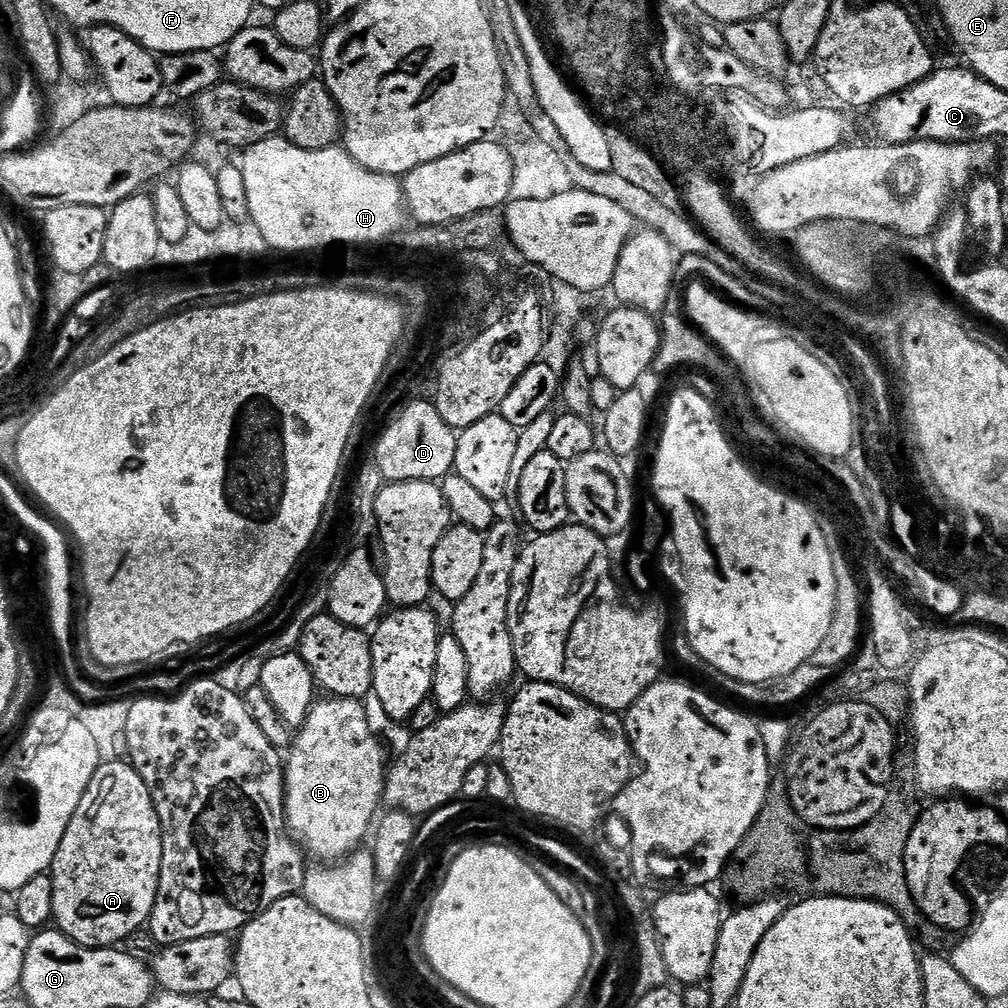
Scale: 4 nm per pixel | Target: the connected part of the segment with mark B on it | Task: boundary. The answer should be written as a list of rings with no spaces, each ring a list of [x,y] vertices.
[[[317,699],[286,752],[284,809],[288,815],[288,831],[309,857],[317,856],[322,860],[320,862],[340,862],[351,856],[365,843],[382,808],[386,775],[384,748],[372,733],[372,724],[364,706],[359,700]]]

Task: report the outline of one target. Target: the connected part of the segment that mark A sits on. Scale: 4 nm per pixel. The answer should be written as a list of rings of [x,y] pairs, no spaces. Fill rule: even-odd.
[[[124,760],[101,763],[94,778],[90,778],[90,786],[86,786],[86,794],[82,794],[82,802],[78,802],[78,810],[74,810],[74,818],[70,818],[70,826],[66,826],[66,834],[62,834],[58,854],[54,854],[50,875],[54,882],[55,927],[83,948],[123,945],[127,936],[151,921],[161,870],[160,819],[146,782]]]

